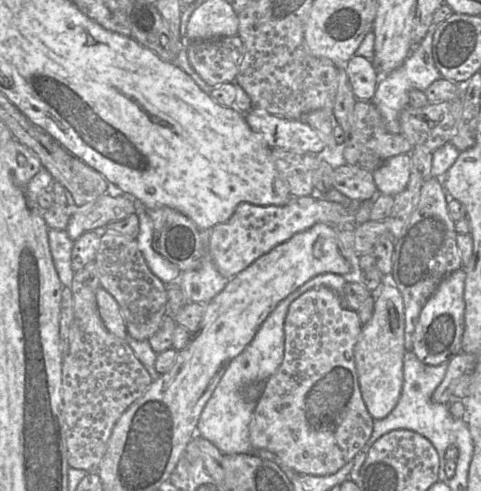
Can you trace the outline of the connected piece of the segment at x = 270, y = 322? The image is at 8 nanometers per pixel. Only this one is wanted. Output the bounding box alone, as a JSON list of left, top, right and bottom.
[196,273,354,455]

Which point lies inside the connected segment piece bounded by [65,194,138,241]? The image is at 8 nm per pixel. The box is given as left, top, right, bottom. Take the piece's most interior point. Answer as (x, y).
(95, 216)

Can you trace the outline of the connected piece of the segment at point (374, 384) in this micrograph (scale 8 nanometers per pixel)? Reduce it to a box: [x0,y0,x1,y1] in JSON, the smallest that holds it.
[354,273,405,420]

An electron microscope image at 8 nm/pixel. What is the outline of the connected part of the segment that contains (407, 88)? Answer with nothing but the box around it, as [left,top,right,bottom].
[372,24,442,134]

